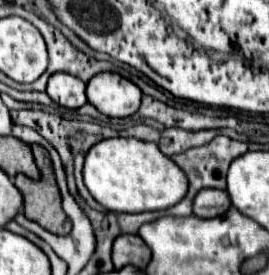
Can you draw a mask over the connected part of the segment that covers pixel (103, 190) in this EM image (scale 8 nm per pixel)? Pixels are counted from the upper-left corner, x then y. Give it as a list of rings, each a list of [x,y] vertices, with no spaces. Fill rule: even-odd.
[[[104,139],[96,143],[84,159],[84,185],[90,195],[108,211],[114,213],[144,213],[162,211],[176,205],[188,191],[188,179],[156,143],[140,139]]]

